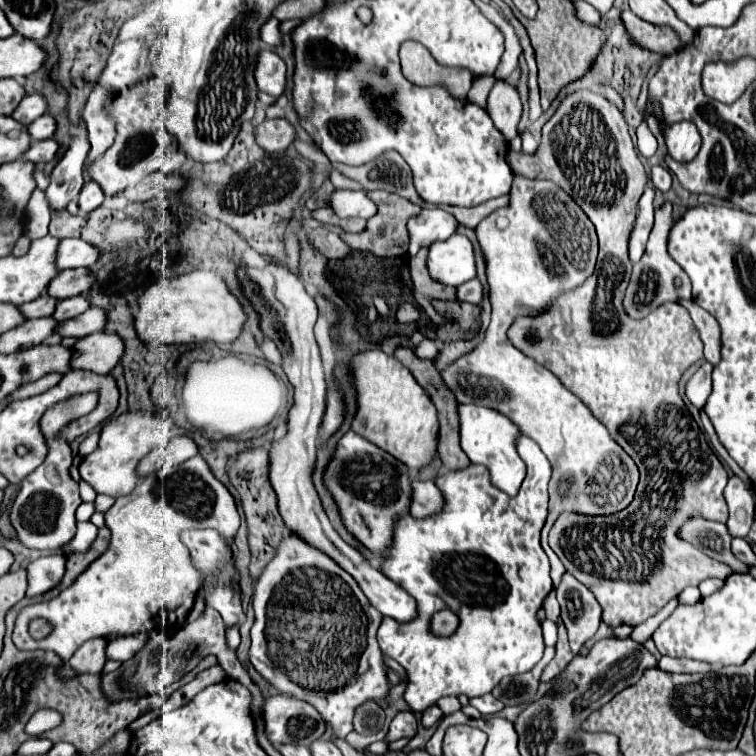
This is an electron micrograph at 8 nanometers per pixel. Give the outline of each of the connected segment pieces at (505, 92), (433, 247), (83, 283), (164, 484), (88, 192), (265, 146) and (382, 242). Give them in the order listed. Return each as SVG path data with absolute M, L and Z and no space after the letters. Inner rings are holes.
M495 85L487 99L489 117L493 119L495 127L503 133L505 141L509 143L519 135L517 123L521 117L521 101L519 93L511 85Z
M453 235L445 241L429 245L427 255L429 275L443 285L461 285L475 277L473 245L465 235Z
M65 269L51 279L47 285L47 295L67 299L81 295L87 289L91 289L91 273L87 273L87 269Z
M201 455L181 463L173 475L165 479L157 477L157 473L147 475L129 495L119 497L105 513L111 541L103 557L91 563L59 597L29 605L21 611L13 631L15 645L19 649L55 651L67 663L87 639L111 633L133 635L137 631L155 629L161 607L165 607L165 611L175 611L175 623L185 621L203 585L203 575L195 569L189 549L181 543L181 531L215 529L227 545L233 545L239 523L241 517L235 499L227 487L215 479ZM33 619L43 619L51 625L51 633L45 639L29 637L27 625Z
M95 181L85 183L81 193L79 193L79 209L81 209L81 213L89 213L89 211L97 209L101 203L103 203L103 191L99 189L99 185L95 185Z
M265 119L255 125L255 141L267 153L285 151L295 139L295 129L285 119Z
M369 191L367 197L377 205L375 217L367 219L367 227L359 235L341 233L339 237L355 251L369 251L369 253L379 255L379 257L389 257L389 255L395 255L395 253L405 253L405 247L407 247L407 231L405 231L407 217L413 217L415 213L419 213L421 207L417 207L415 203L411 203L411 201L407 201L407 199L399 197L399 195L387 193L387 191Z

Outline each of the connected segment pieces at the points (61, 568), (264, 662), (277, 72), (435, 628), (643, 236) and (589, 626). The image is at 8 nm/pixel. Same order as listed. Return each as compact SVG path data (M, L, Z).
M47 555L33 561L27 567L27 597L37 597L61 583L65 575L65 557L63 555Z
M287 533L285 541L277 547L277 553L269 565L265 565L263 575L255 583L253 595L253 613L255 621L251 627L251 649L249 661L257 673L269 681L279 693L303 699L321 713L327 721L327 733L335 739L345 739L353 731L353 711L359 703L367 699L379 699L387 695L389 683L383 665L383 653L377 645L375 633L383 615L373 609L363 591L357 587L355 579L339 569L335 561L329 561L327 555L311 549L299 537Z
M267 47L259 51L255 63L255 81L259 91L279 97L285 89L285 63Z
M441 609L431 617L431 633L441 637L451 635L457 629L457 625L459 625L459 619L451 609Z
M647 187L645 193L639 199L639 213L635 219L635 227L629 235L629 259L631 263L637 263L639 257L643 255L647 237L651 233L651 225L653 225L653 195L655 189Z
M571 573L563 575L561 583L555 587L555 595L561 605L561 621L565 623L570 648L576 656L583 643L595 635L601 623L601 605L595 595Z

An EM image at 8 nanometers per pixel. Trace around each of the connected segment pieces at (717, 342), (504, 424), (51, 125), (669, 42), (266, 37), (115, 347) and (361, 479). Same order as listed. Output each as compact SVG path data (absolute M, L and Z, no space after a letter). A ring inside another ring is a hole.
M699 309L699 317L693 317L697 331L701 335L701 341L705 343L705 359L711 361L713 365L717 365L721 361L721 327L719 323L707 315L701 313Z
M457 405L459 415L459 435L461 435L461 449L467 453L467 457L473 463L485 465L491 473L491 483L505 491L507 495L517 495L521 481L525 477L525 463L517 455L515 439L521 435L519 429L507 421L501 413L495 413L493 409L479 407L479 405Z
M41 115L31 125L27 125L27 131L29 131L31 139L35 139L35 141L53 137L53 133L55 133L55 119L49 117L49 115Z
M629 11L621 13L621 21L623 21L623 27L629 33L631 41L643 49L655 51L659 55L671 55L673 51L681 49L681 41L677 37L677 33L671 31L671 27L651 25L651 23L635 17L635 13L629 13Z
M275 17L267 19L267 23L261 27L261 41L267 45L279 45L281 43L281 33L279 33L279 21Z
M97 331L79 339L71 351L73 369L107 375L119 363L119 355L123 355L123 341L119 341L119 337L111 333Z
M347 431L337 441L335 453L323 473L323 483L339 509L345 529L369 551L383 553L391 539L391 525L395 525L397 515L407 513L411 497L407 467L377 445Z

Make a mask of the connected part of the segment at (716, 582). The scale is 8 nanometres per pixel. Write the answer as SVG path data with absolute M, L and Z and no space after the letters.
M705 579L705 581L699 585L699 591L701 591L703 597L707 597L707 595L719 591L721 587L723 587L723 581L721 581L721 579Z

